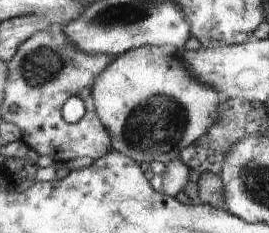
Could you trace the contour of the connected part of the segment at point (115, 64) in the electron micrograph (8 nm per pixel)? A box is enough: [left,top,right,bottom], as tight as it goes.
[92,45,221,164]

